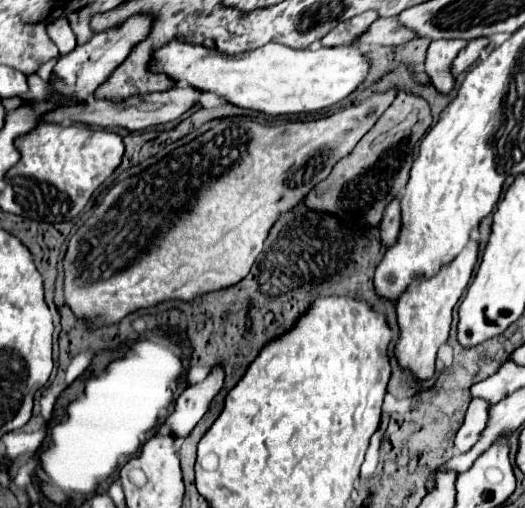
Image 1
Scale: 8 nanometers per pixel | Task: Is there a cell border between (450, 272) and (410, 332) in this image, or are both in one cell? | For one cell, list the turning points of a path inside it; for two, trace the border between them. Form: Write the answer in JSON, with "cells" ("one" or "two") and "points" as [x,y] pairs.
{"cells":"one","points":[[435,307]]}

